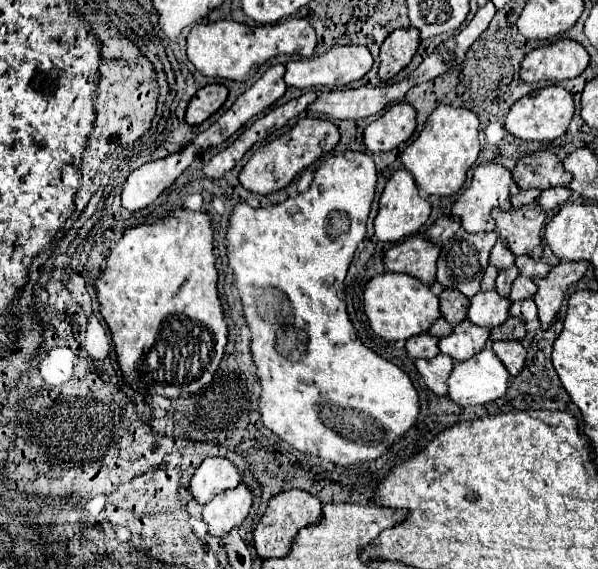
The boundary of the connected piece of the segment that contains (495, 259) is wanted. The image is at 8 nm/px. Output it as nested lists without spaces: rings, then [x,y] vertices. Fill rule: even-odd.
[[[498,238],[498,242],[494,244],[492,252],[490,252],[490,264],[496,266],[498,270],[510,268],[514,264],[514,254],[510,252],[510,248],[506,248],[506,242],[502,238]]]

